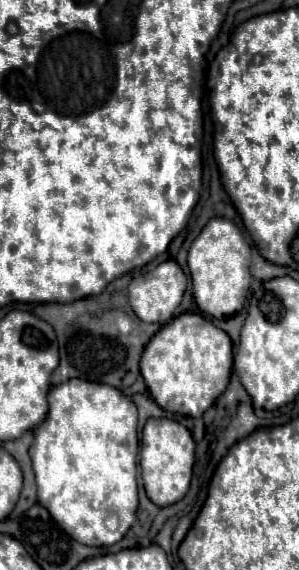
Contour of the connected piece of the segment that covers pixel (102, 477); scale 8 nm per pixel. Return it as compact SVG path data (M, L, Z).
M71 378L71 380L63 382L63 384L53 386L49 390L49 412L47 412L45 420L35 428L35 440L33 440L33 446L29 448L29 456L31 457L31 464L33 464L33 472L35 473L35 482L37 484L37 500L39 500L39 504L45 506L49 510L51 518L71 538L75 538L79 544L87 544L87 546L111 546L111 544L119 542L125 536L125 532L131 528L131 524L135 522L135 512L137 512L137 506L139 506L139 500L137 500L137 478L135 478L137 452L139 452L137 406L121 390L117 390L115 386L109 386L109 384L87 382L87 380L81 380L81 378Z

